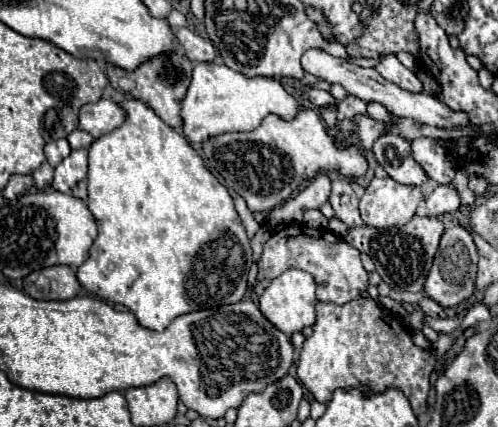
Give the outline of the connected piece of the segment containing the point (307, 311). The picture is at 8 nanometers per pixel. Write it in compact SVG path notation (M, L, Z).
M289 269L279 277L275 277L271 285L263 291L263 295L259 297L259 309L279 331L293 335L315 323L315 303L317 303L315 289L317 289L317 283L307 271Z

